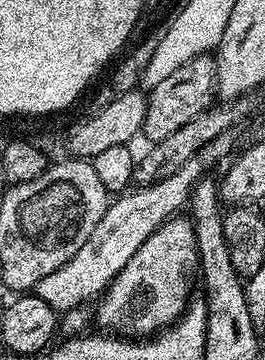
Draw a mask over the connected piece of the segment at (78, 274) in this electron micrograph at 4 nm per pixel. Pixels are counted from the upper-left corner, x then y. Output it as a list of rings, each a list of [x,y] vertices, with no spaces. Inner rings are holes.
[[[228,130],[222,132],[213,142],[204,145],[202,150],[195,153],[195,157],[185,162],[175,172],[170,172],[163,179],[155,181],[154,184],[139,186],[133,190],[124,191],[116,195],[108,203],[105,214],[101,218],[99,228],[89,234],[89,242],[61,266],[41,282],[37,282],[33,289],[34,295],[40,296],[49,306],[53,306],[56,313],[66,314],[75,308],[81,308],[90,305],[90,300],[94,301],[96,297],[107,291],[117,274],[141,250],[145,238],[152,236],[155,231],[168,220],[174,217],[179,207],[186,205],[191,199],[196,184],[204,179],[207,167],[211,160],[219,160],[222,156],[230,157],[236,151],[234,131]],[[96,295],[96,296],[95,296]],[[95,296],[95,297],[94,297]]]

